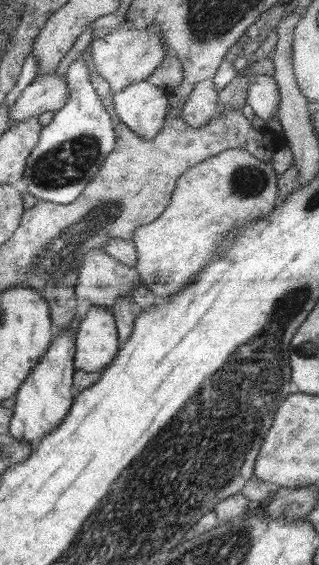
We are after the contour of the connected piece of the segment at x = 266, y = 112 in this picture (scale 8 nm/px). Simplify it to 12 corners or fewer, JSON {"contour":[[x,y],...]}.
{"contour":[[255,75],[246,90],[258,118],[277,116],[280,97],[274,77]]}

